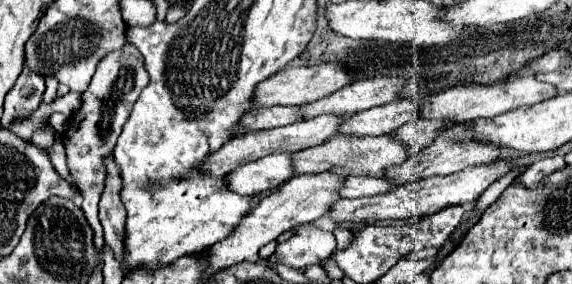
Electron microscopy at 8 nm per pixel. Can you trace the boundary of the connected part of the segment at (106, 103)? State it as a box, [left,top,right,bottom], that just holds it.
[63,44,149,252]

